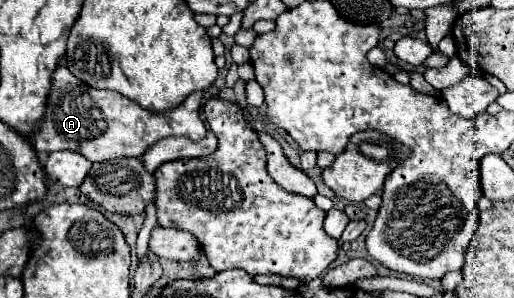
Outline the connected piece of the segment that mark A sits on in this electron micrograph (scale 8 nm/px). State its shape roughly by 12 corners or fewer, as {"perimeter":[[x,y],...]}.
{"perimeter":[[52,74],[38,154],[142,156],[166,136],[200,140],[204,94],[150,112]]}

